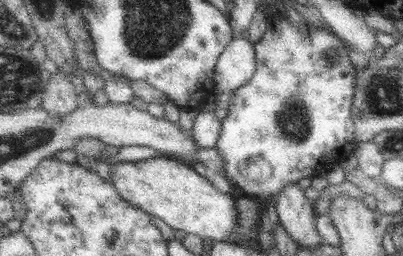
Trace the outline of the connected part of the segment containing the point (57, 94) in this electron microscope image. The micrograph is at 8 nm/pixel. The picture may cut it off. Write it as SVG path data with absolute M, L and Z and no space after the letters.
M56 69L53 78L47 86L42 107L50 116L69 116L78 109L77 92L75 86L69 83L69 76Z

